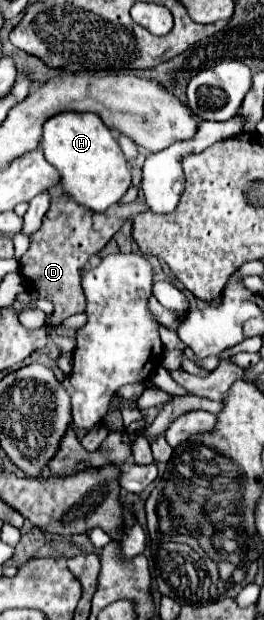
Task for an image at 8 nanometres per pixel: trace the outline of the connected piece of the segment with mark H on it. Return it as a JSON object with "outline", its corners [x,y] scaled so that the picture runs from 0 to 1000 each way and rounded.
{"outline":[[[223,182],[170,195],[155,244],[223,276],[231,311],[345,340],[398,340],[458,324],[496,302],[489,263],[420,208],[360,182]]]}

